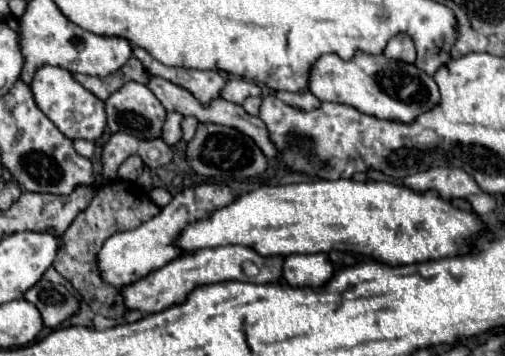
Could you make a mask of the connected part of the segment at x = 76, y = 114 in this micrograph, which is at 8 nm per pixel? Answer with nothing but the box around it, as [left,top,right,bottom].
[31,66,105,140]

